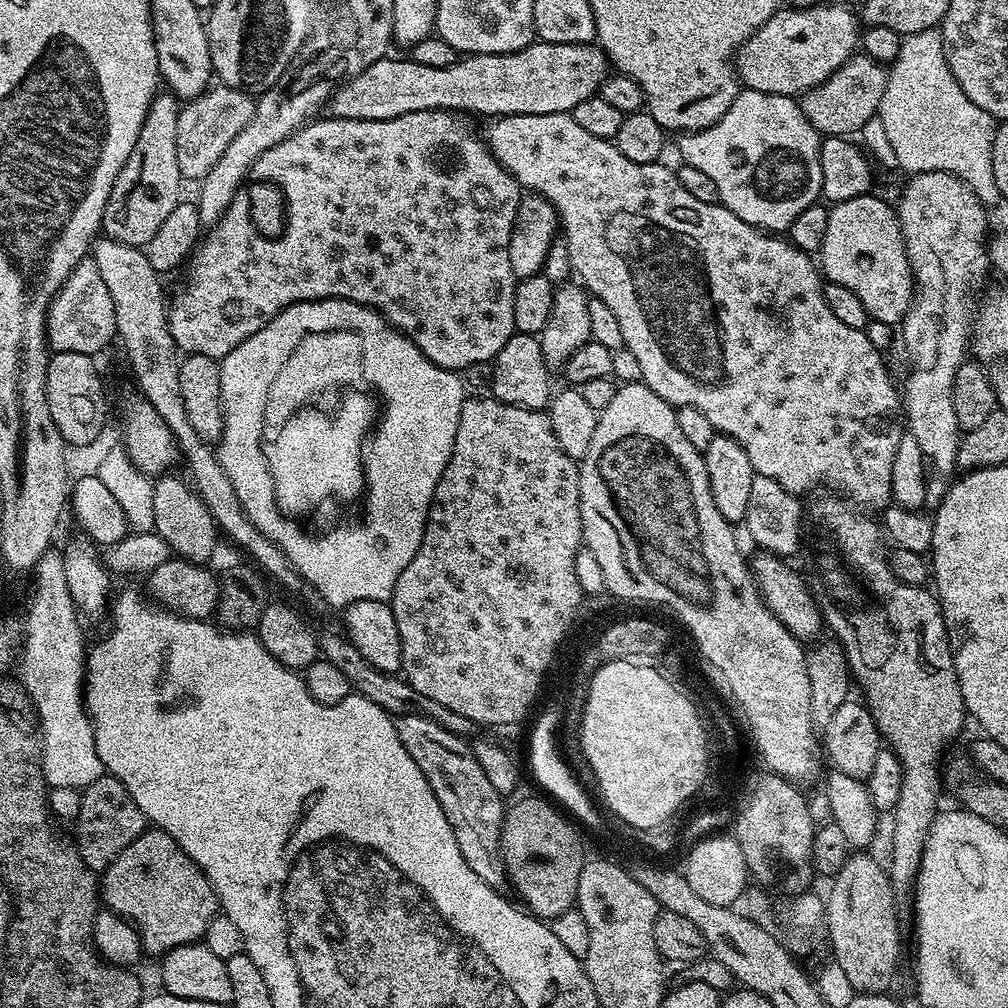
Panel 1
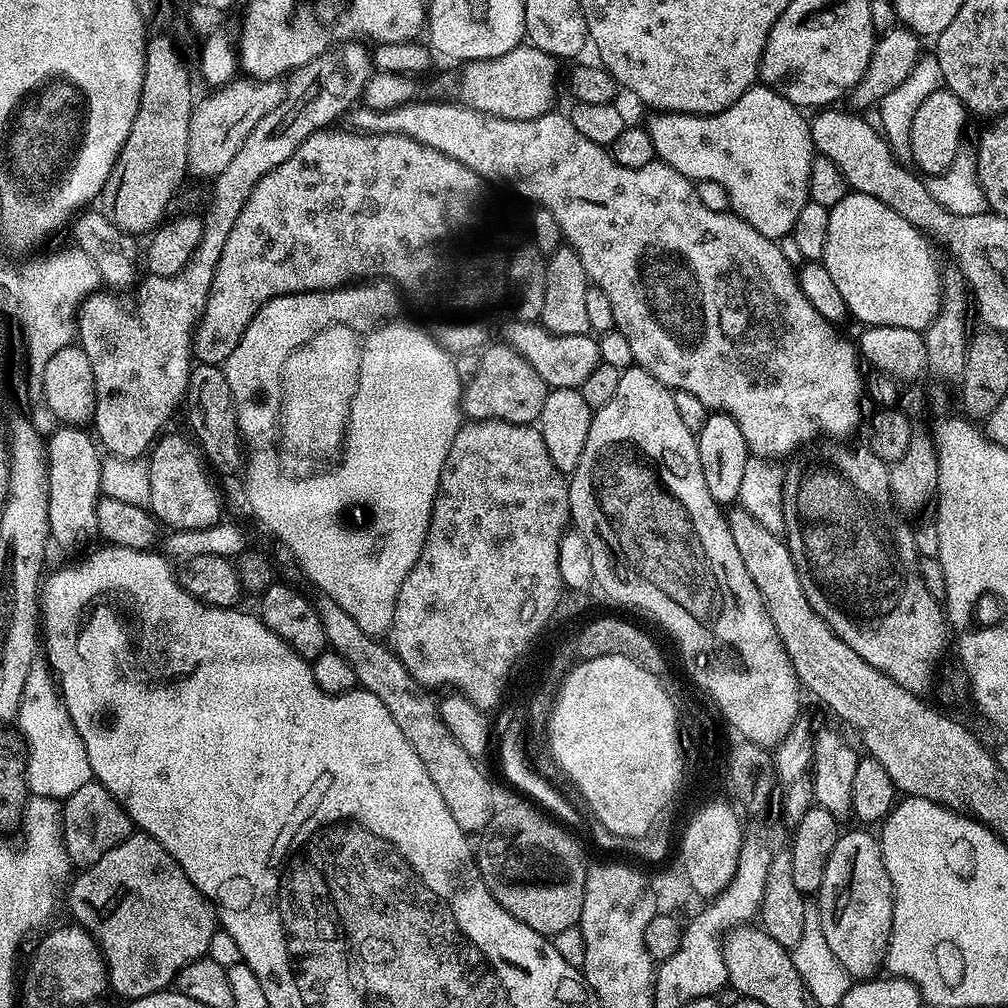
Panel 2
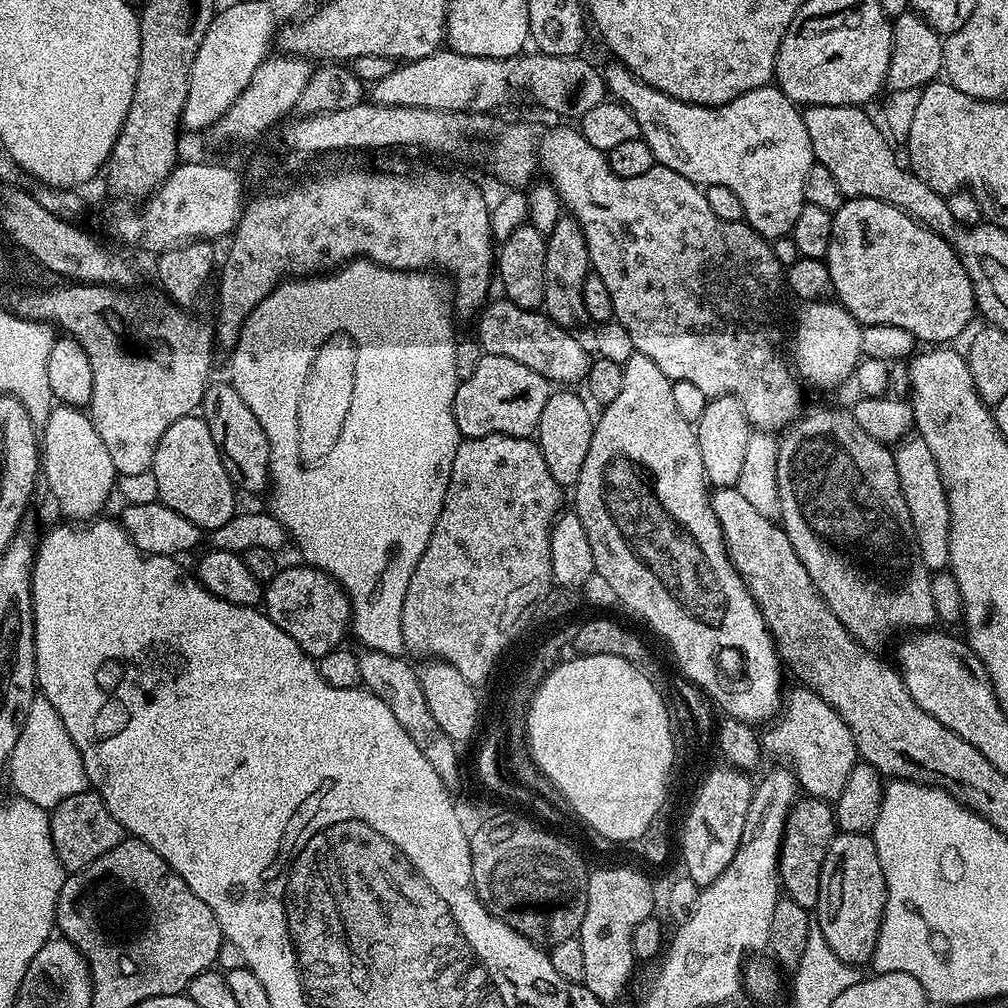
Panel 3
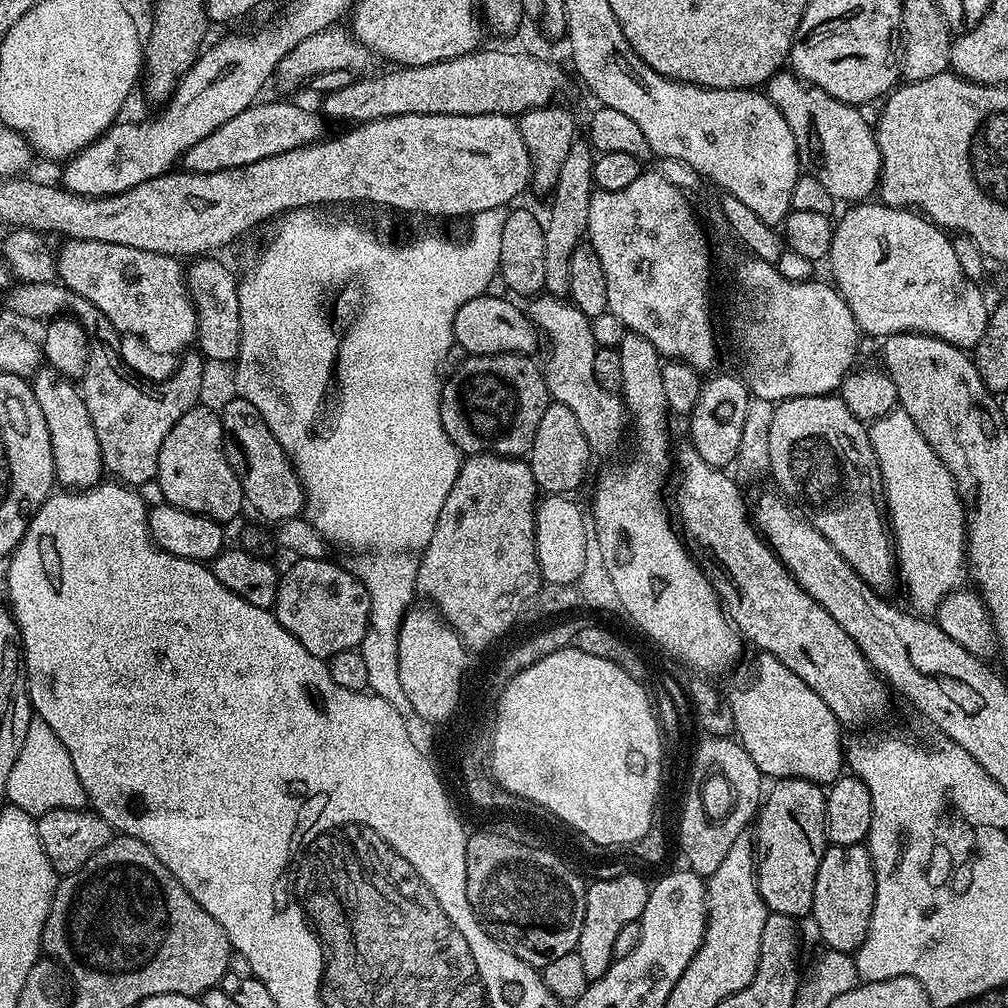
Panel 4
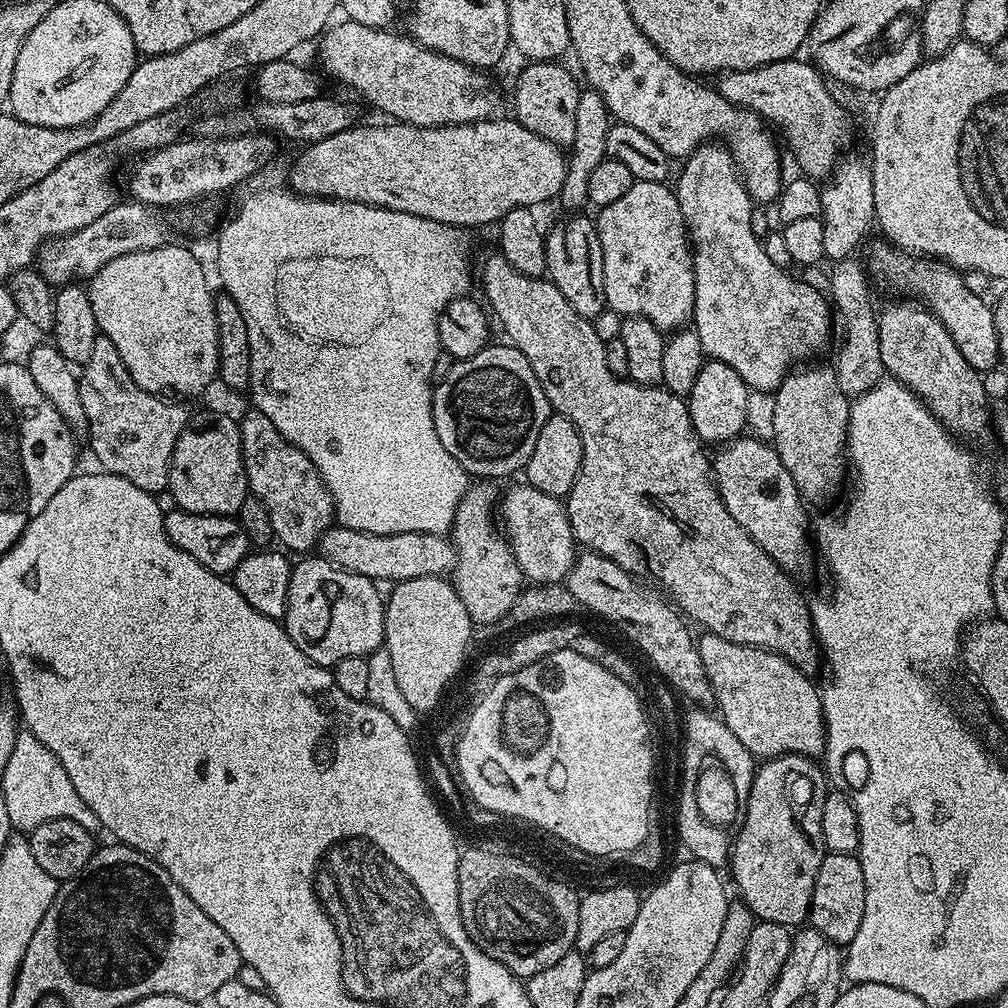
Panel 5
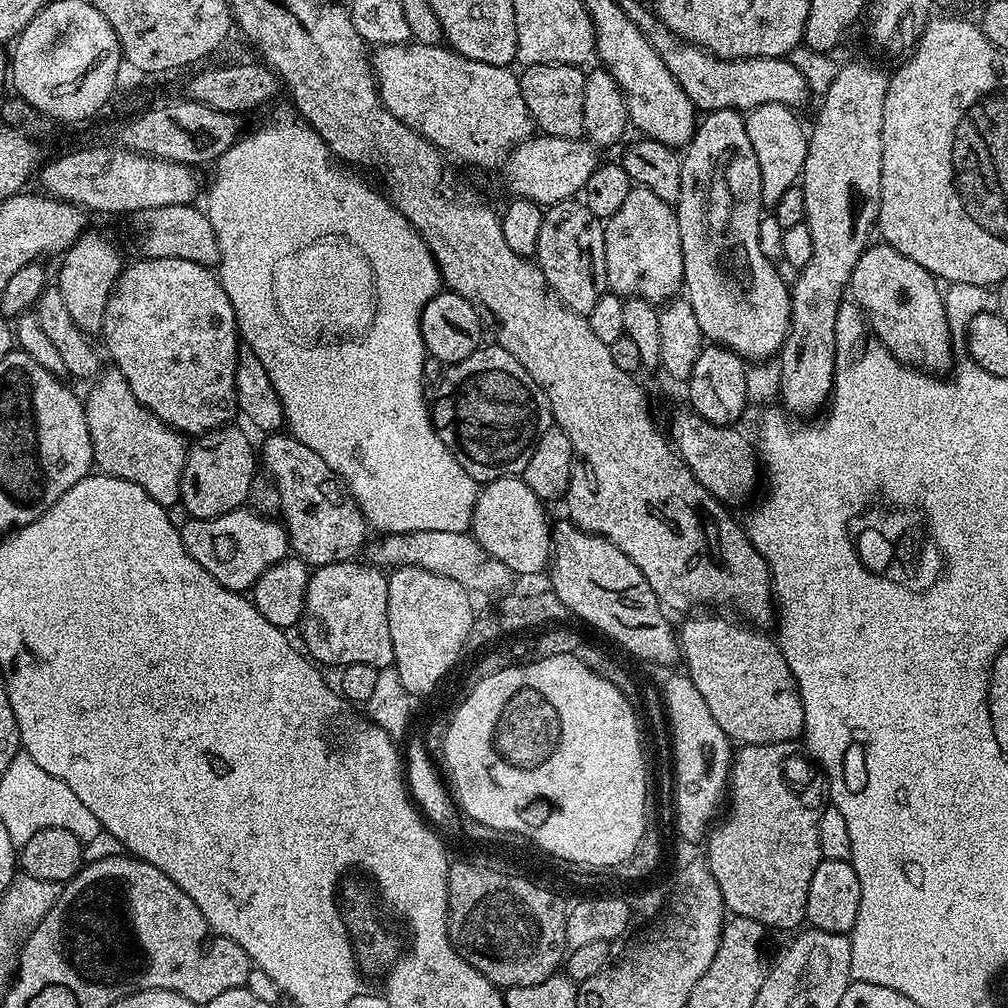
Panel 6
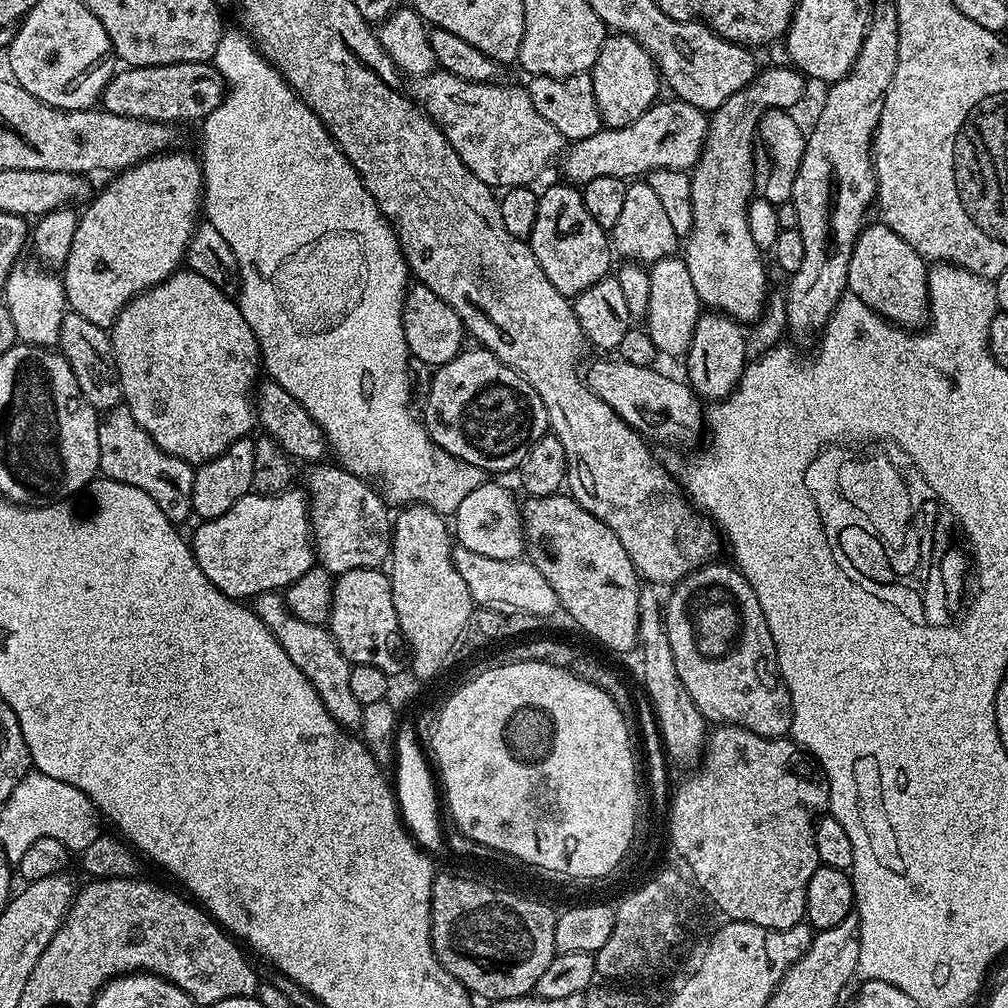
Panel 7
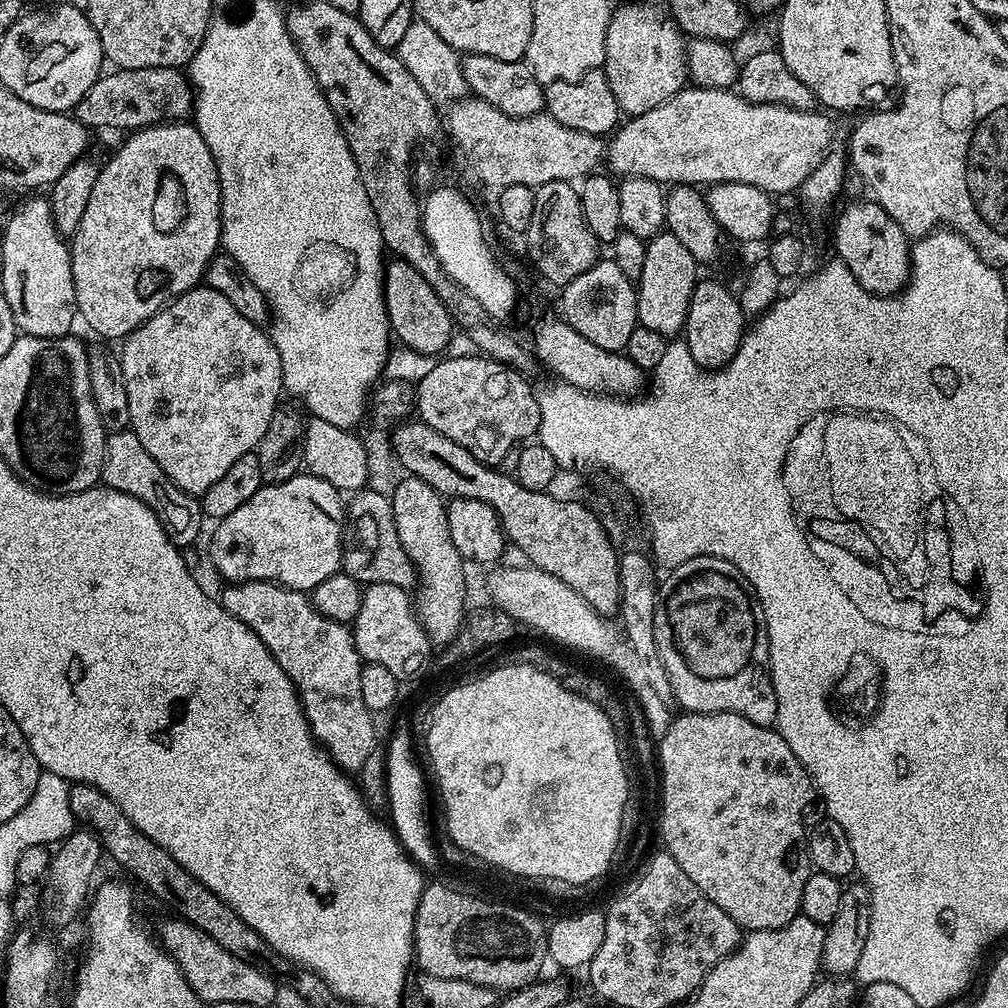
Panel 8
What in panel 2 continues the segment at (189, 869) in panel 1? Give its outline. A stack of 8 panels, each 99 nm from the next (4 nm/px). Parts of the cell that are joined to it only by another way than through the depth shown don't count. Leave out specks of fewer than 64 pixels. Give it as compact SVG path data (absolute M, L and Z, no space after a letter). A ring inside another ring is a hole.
M127 836L79 875L68 896L71 919L97 940L108 966L111 991L124 996L125 1001L165 991L187 964L207 957L210 938L218 931L216 909L153 836Z

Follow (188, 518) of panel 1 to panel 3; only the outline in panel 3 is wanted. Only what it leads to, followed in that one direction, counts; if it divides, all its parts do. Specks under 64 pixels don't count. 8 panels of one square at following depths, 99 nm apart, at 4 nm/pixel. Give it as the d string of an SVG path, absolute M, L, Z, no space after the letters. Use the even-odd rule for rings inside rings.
M203 415L178 418L174 426L166 429L154 450L150 471L158 484L159 503L170 506L170 510L178 510L182 518L190 518L190 522L205 533L210 534L218 530L218 526L226 526L226 522L237 515L238 489L226 470L218 446L214 446L210 426L206 426Z

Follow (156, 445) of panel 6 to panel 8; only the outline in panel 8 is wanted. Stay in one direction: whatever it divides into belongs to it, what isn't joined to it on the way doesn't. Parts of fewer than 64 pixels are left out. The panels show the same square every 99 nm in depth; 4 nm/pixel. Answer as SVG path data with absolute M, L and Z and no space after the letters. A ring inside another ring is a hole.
M116 430L107 437L104 445L102 484L103 487L113 488L124 494L130 494L134 498L138 498L146 506L150 506L150 510L154 510L154 514L160 519L162 526L167 530L170 542L174 542L177 548L181 550L188 550L188 547L199 538L200 527L206 523L201 501L195 495L180 489L167 476L166 470L162 470L162 466L158 466L158 462L154 462L154 458L150 458L150 454L146 454L146 446L142 446L142 442L138 442L138 438L131 430Z

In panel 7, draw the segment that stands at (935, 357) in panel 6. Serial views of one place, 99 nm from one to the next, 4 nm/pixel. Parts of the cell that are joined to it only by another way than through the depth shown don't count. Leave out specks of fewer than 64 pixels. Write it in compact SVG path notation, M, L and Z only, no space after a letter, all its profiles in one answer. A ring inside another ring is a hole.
M877 222L869 223L863 229L854 246L854 254L850 258L850 270L848 271L848 292L853 296L862 298L870 310L874 310L878 315L883 316L885 320L891 320L893 324L899 324L907 329L917 329L929 319L930 309L928 307L928 273L929 265L924 257L910 246L910 242L902 242L894 230L890 230L887 224Z

